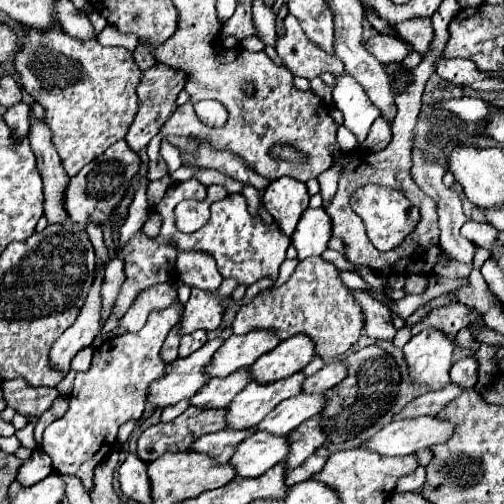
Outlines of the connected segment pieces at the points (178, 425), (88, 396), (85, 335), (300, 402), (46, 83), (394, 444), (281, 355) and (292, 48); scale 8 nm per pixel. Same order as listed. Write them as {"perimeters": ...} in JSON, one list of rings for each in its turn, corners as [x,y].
{"perimeters":[[[[189,407],[177,419],[145,429],[137,441],[137,453],[151,463],[163,453],[185,451],[195,439],[225,429],[225,409]]],[[[173,303],[167,309],[151,311],[141,331],[113,337],[95,349],[89,371],[77,373],[75,377],[67,413],[53,421],[43,433],[41,449],[51,457],[57,473],[79,477],[85,489],[91,491],[93,469],[115,449],[117,429],[131,419],[141,419],[147,385],[165,375],[165,363],[159,357],[159,349],[169,333],[169,325],[179,323],[181,309],[181,303]]],[[[97,271],[95,283],[89,291],[89,297],[85,299],[85,307],[81,309],[77,321],[51,345],[49,351],[49,359],[51,365],[57,367],[59,371],[63,371],[65,375],[69,373],[69,363],[73,359],[75,353],[79,353],[81,349],[89,347],[91,341],[95,339],[95,335],[101,331],[101,283],[103,283],[103,273]]],[[[299,393],[291,399],[285,399],[275,407],[275,411],[271,411],[271,415],[263,419],[263,423],[257,425],[257,431],[267,431],[271,435],[283,437],[295,427],[299,427],[299,423],[303,423],[305,419],[317,415],[323,409],[323,401],[325,397],[317,393],[315,395]]],[[[25,27],[25,31],[27,31],[27,35],[25,35],[25,39],[23,39],[19,51],[17,51],[15,57],[13,57],[13,69],[15,69],[15,71],[19,73],[19,77],[21,77],[21,87],[23,87],[39,105],[43,105],[43,109],[45,109],[43,121],[47,121],[47,127],[49,127],[51,133],[53,133],[53,143],[55,143],[55,149],[57,149],[57,153],[59,153],[59,157],[61,157],[61,165],[63,165],[65,173],[67,173],[69,177],[73,177],[81,167],[85,167],[89,161],[93,161],[95,157],[99,157],[109,145],[113,145],[115,141],[119,141],[119,139],[125,137],[127,127],[131,125],[131,121],[133,121],[133,117],[135,117],[135,113],[137,113],[137,93],[135,93],[135,87],[139,85],[141,69],[137,67],[133,55],[131,55],[127,49],[123,49],[123,47],[103,47],[103,45],[99,45],[99,41],[97,41],[95,37],[87,39],[87,41],[81,41],[81,39],[75,39],[75,37],[67,35],[67,33],[61,31],[61,29],[59,29],[59,31],[39,31],[39,29],[35,29],[35,27]]],[[[437,417],[405,419],[385,425],[371,439],[363,441],[359,447],[375,451],[379,455],[403,457],[417,453],[419,449],[427,449],[435,443],[443,443],[451,437],[451,433],[453,425],[449,421],[439,421]]],[[[295,335],[287,341],[281,341],[273,351],[265,353],[255,361],[247,371],[249,379],[255,383],[273,383],[287,379],[301,371],[315,357],[315,345],[307,335]]],[[[287,15],[285,27],[287,27],[287,35],[277,39],[275,49],[277,49],[279,57],[287,63],[287,67],[291,69],[293,75],[313,79],[325,71],[329,71],[329,73],[345,71],[343,61],[339,57],[325,53],[323,49],[313,45],[303,35],[303,29],[299,27],[299,23],[293,15]]]]}

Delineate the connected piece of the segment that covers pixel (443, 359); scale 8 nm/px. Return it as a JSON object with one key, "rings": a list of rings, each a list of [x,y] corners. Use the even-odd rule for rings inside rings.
{"rings":[[[425,329],[419,335],[415,335],[403,347],[411,383],[423,391],[443,389],[445,383],[451,383],[451,353],[453,343],[445,333],[437,329]]]}

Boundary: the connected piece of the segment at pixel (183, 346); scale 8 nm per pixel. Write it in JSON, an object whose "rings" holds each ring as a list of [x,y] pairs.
{"rings":[[[195,331],[191,335],[183,335],[181,343],[179,343],[179,357],[187,357],[187,355],[195,353],[199,347],[203,347],[205,341],[207,341],[205,331]]]}

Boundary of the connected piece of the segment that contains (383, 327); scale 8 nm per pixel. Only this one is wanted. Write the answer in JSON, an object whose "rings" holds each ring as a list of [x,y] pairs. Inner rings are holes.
{"rings":[[[351,289],[351,293],[360,307],[363,307],[363,315],[365,315],[363,333],[367,337],[373,337],[379,341],[393,341],[397,329],[391,323],[389,309],[383,307],[381,303],[377,303],[375,299],[371,299],[371,295],[368,293],[353,289]]]}

